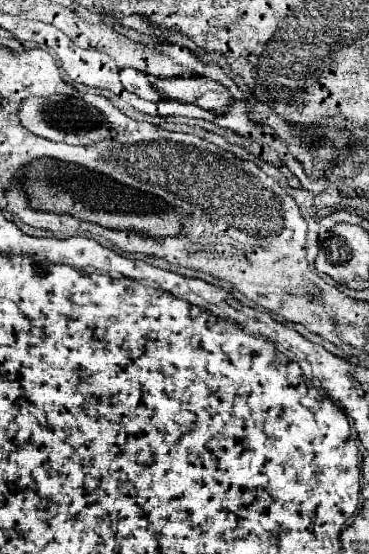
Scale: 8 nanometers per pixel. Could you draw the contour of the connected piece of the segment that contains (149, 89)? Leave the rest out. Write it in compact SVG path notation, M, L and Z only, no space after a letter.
M123 68L121 70L121 84L125 86L125 90L137 94L143 100L149 100L149 102L163 102L163 100L167 100L161 92L155 90L155 86L149 80L149 74L145 74L141 70Z

